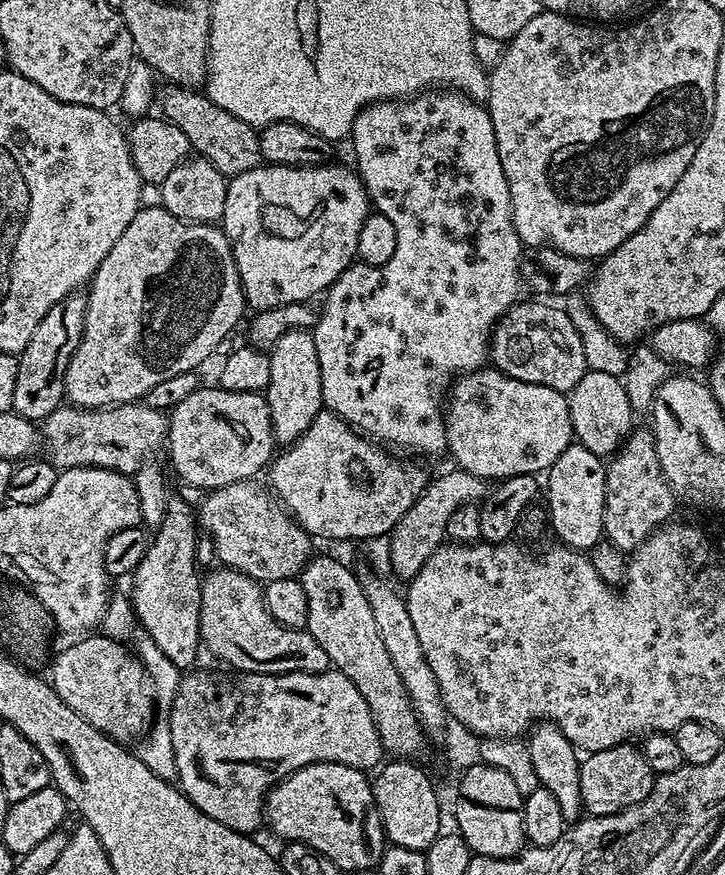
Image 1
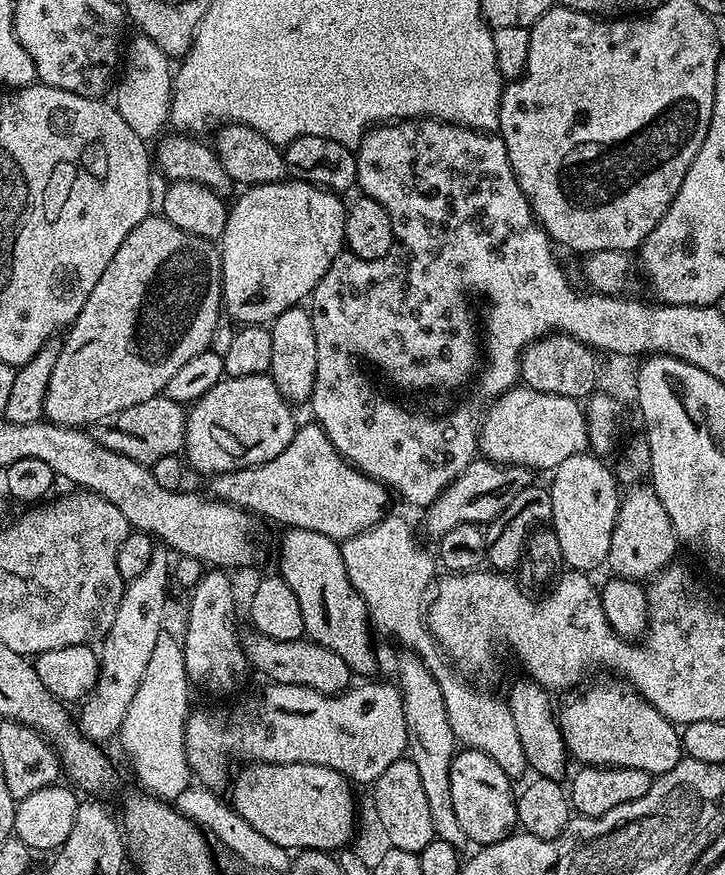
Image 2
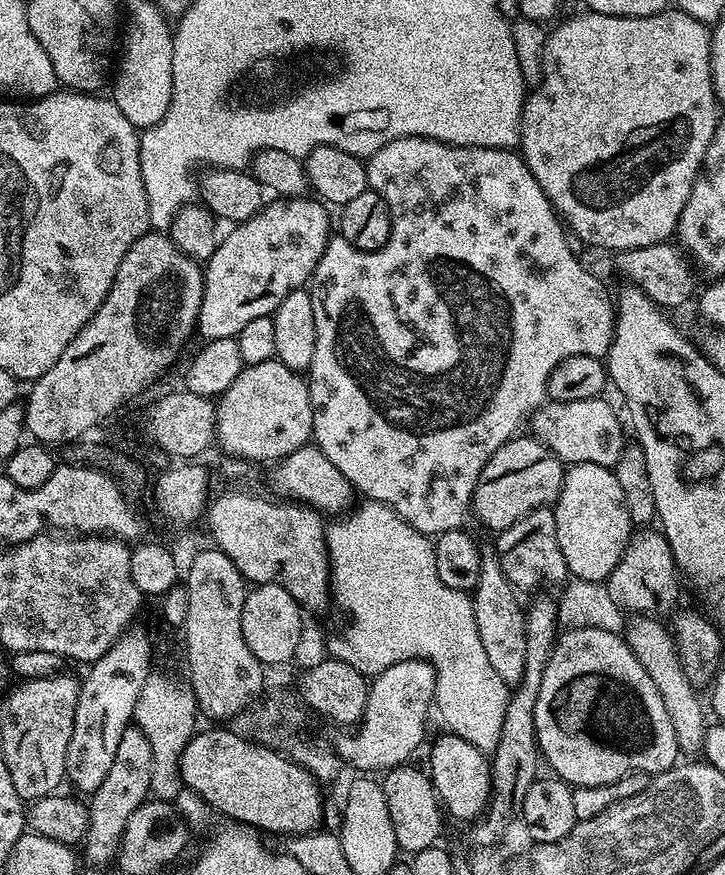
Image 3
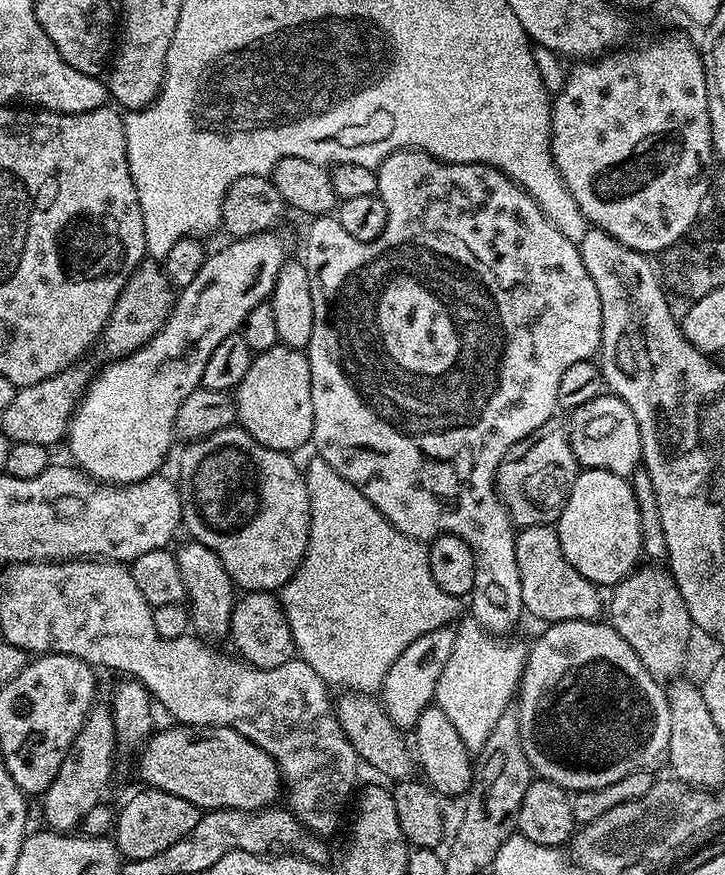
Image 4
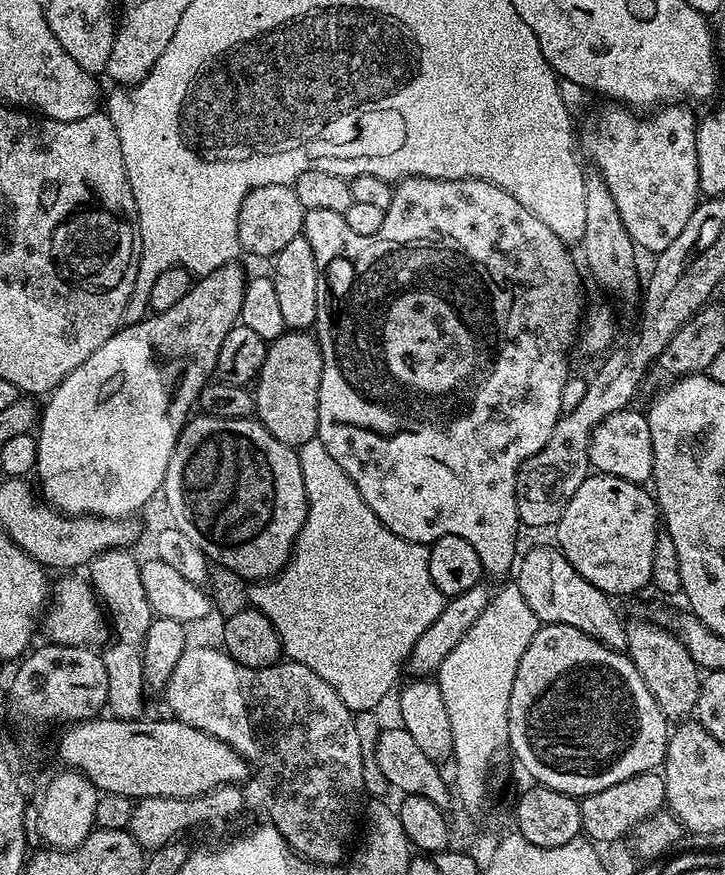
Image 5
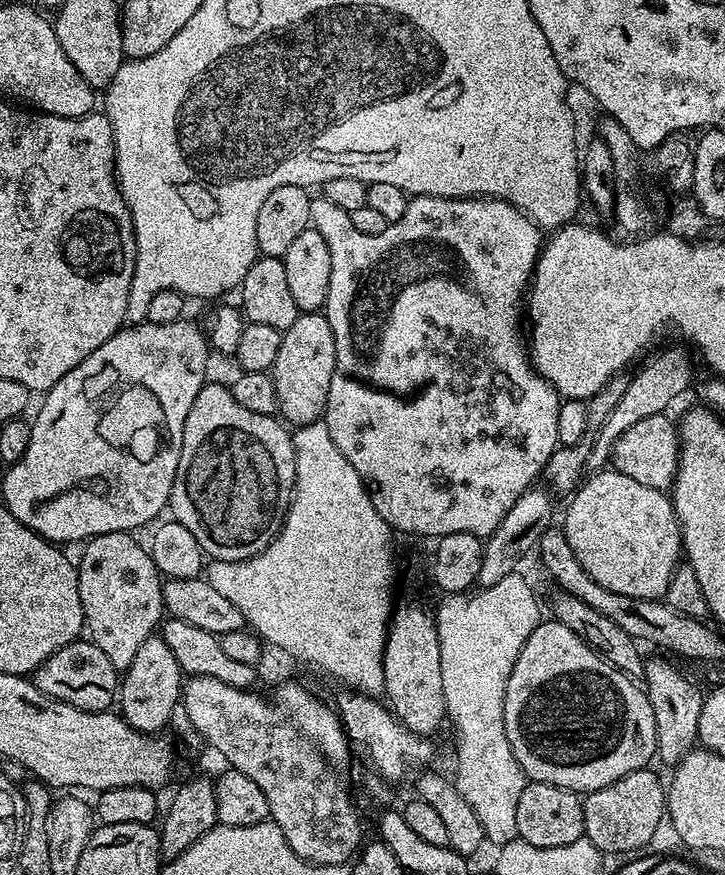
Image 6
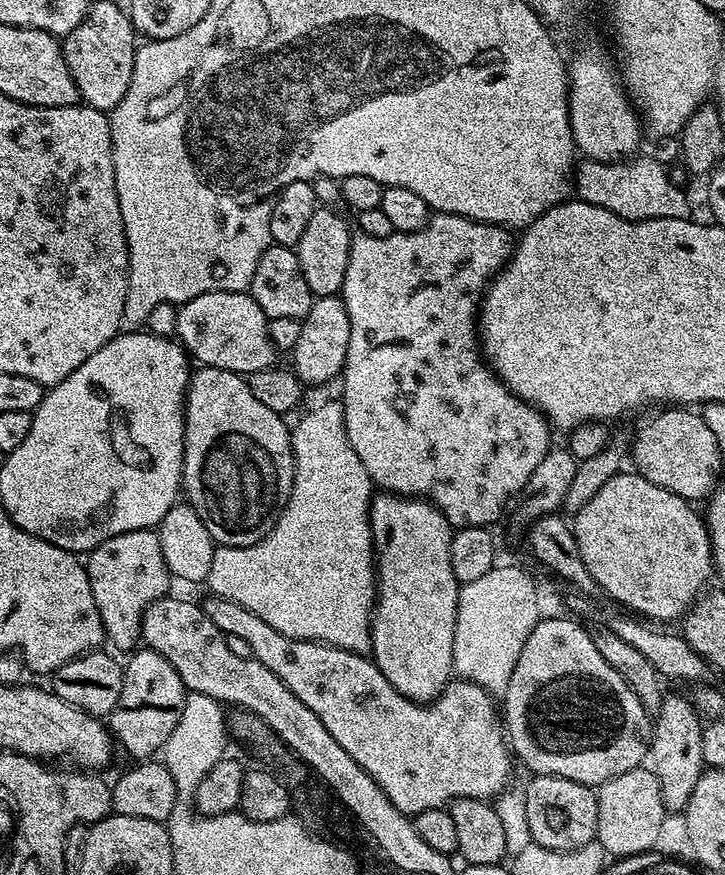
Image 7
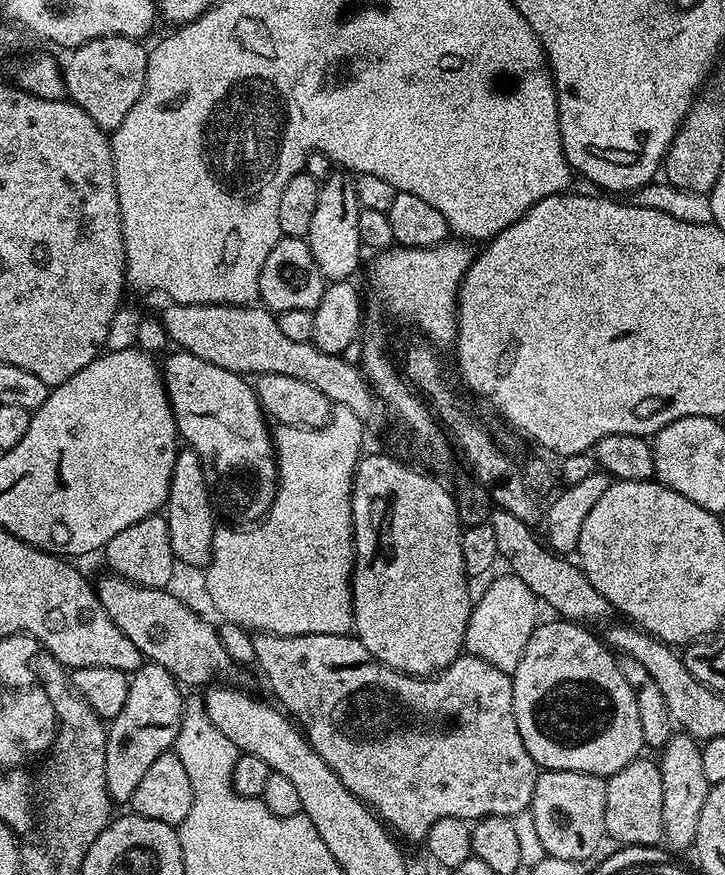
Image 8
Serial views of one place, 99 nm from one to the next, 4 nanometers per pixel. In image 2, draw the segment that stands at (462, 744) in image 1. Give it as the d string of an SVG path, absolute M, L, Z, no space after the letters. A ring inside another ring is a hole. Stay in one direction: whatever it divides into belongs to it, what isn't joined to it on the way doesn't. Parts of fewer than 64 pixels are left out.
M404 650L396 664L396 676L403 714L406 718L407 759L414 762L422 787L430 805L430 818L434 818L436 839L450 842L457 850L469 847L466 830L454 814L454 802L450 798L450 766L458 751L458 741L454 730L450 730L450 718L446 718L446 702L442 702L442 690L434 674L424 664L423 655L415 656L412 650Z

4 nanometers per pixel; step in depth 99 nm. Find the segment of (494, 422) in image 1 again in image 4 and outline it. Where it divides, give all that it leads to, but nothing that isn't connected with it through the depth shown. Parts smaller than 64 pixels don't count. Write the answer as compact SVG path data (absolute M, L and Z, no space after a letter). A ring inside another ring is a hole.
M611 394L595 396L590 402L571 409L570 416L572 421L569 419L566 424L568 441L581 469L606 470L628 478L641 467L644 459L642 434L638 434L638 421L622 398Z

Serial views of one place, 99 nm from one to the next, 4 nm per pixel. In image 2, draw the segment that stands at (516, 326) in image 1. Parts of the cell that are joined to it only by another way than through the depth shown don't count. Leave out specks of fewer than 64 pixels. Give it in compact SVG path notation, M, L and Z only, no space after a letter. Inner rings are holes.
M553 332L549 335L533 340L520 353L520 380L525 385L546 394L568 396L571 400L588 398L598 388L598 361L597 353L587 344L562 332Z

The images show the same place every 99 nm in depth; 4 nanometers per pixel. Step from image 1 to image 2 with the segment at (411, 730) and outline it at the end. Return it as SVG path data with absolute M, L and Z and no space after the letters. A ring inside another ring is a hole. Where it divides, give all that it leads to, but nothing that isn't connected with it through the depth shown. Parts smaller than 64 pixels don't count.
M289 528L280 540L280 568L278 575L294 590L294 598L298 598L298 606L302 606L302 622L307 639L321 644L323 648L334 650L342 662L353 674L360 678L368 678L376 668L376 652L372 649L373 629L370 627L368 607L358 594L358 590L350 582L346 564L340 553L341 545L337 541L326 538L326 534L318 534L314 530Z

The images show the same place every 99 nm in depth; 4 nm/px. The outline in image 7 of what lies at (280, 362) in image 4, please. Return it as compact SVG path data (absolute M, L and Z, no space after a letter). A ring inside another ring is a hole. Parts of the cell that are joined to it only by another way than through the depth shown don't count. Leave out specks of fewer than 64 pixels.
M339 295L321 296L313 299L310 310L305 314L303 320L300 321L300 333L298 334L298 342L292 348L290 353L291 371L295 373L297 380L301 385L308 384L324 384L327 380L332 380L341 375L344 370L344 359L346 358L346 346L350 344L350 314L346 314L346 306Z

